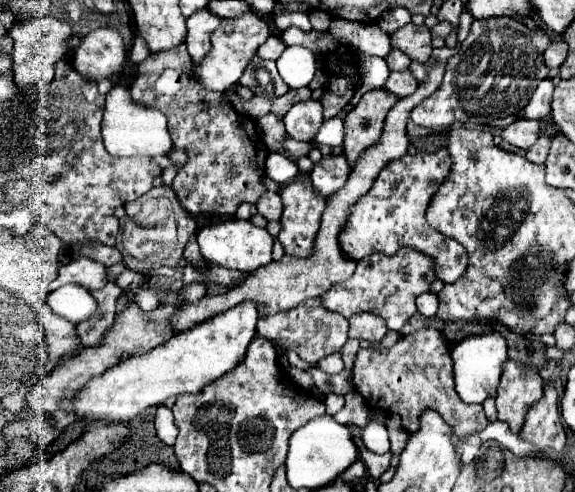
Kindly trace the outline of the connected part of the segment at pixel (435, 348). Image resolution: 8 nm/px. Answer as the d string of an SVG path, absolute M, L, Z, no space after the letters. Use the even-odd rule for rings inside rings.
M418 330L414 334L402 336L392 348L366 348L358 350L352 366L352 382L356 392L360 392L370 404L380 404L392 408L402 416L408 430L418 428L418 414L424 406L438 410L450 426L454 426L454 442L460 436L474 434L482 430L488 420L480 404L464 404L454 390L452 358L444 336L438 330Z

